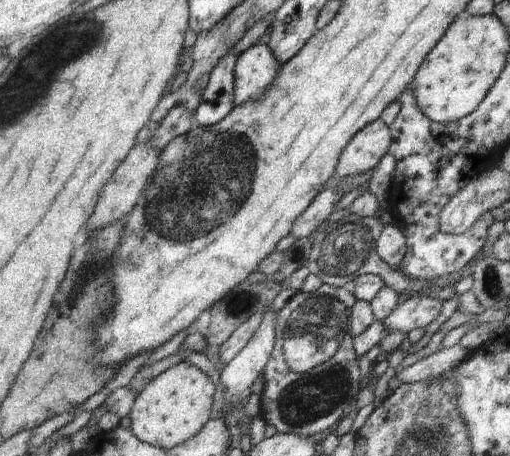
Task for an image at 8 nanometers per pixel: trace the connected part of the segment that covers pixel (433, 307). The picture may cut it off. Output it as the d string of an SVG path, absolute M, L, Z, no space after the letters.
M425 295L402 298L391 314L382 320L383 327L387 331L399 330L401 334L413 328L425 329L439 315L442 303Z

